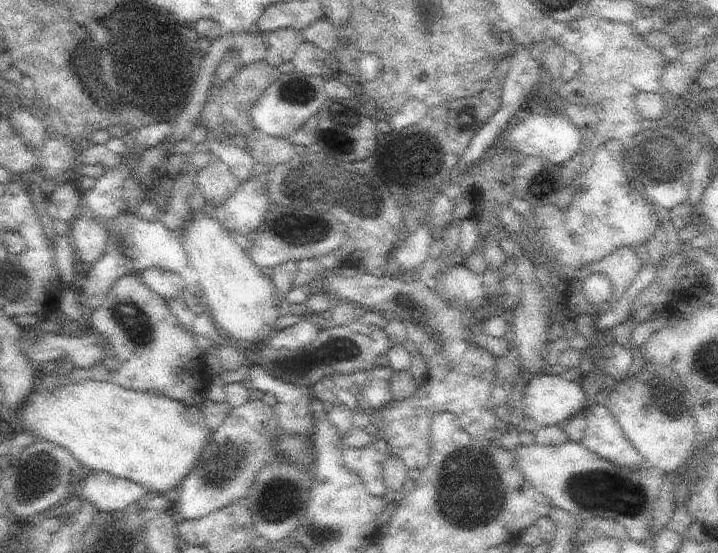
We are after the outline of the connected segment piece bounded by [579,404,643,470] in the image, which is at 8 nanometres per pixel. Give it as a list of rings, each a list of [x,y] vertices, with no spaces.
[[[585,404],[585,410],[581,416],[585,418],[585,428],[579,444],[583,444],[593,454],[617,466],[623,466],[629,470],[639,470],[643,466],[643,458],[625,438],[625,434],[621,432],[615,418],[605,406]]]

